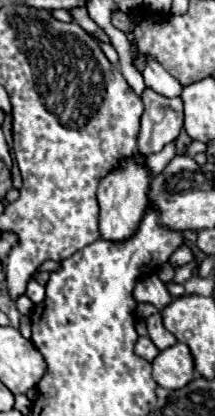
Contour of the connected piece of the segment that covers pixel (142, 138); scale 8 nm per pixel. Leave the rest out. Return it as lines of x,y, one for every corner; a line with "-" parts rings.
145,87
141,99
145,101
145,113
141,117
137,151
153,155
179,137
183,129
183,101
181,97
163,97
149,87

